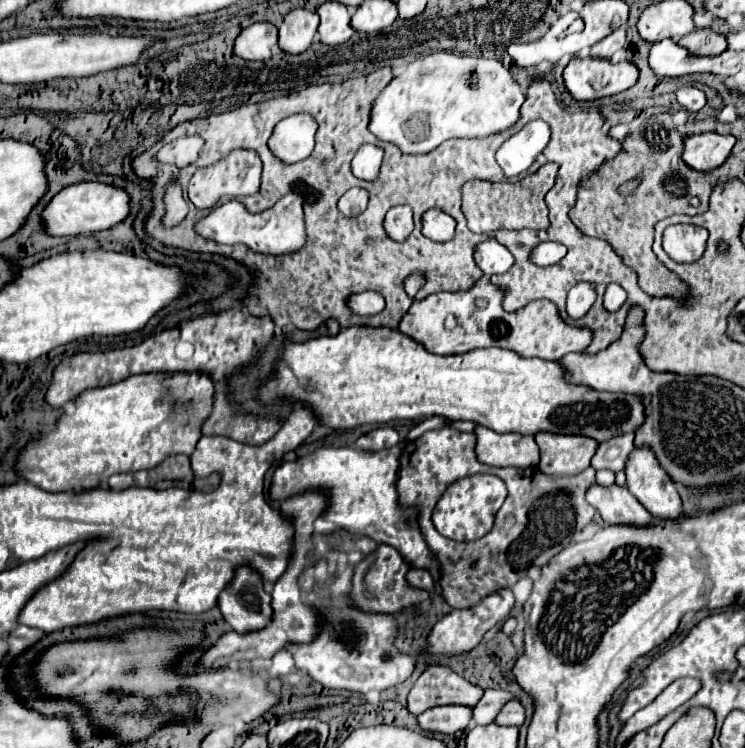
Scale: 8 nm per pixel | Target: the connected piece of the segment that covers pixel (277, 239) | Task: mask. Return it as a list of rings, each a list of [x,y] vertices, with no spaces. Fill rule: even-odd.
[[[288,194],[282,200],[278,200],[278,204],[274,204],[272,208],[258,212],[258,214],[248,212],[242,202],[230,200],[218,208],[214,208],[206,218],[202,218],[196,224],[195,230],[216,242],[244,244],[254,252],[264,252],[264,254],[274,254],[274,256],[282,254],[282,252],[292,252],[292,250],[298,250],[306,240],[302,198]]]

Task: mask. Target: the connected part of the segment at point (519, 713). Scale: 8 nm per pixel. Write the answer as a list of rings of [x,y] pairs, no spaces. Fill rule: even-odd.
[[[516,700],[506,704],[502,712],[496,718],[496,724],[510,724],[510,726],[522,726],[524,724],[524,706]]]

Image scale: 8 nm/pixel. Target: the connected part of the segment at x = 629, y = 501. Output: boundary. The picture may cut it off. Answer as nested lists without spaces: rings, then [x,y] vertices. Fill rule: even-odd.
[[[594,484],[594,488],[590,488],[586,496],[590,504],[594,504],[594,508],[602,514],[604,522],[610,526],[622,524],[648,528],[654,522],[650,512],[646,512],[646,508],[628,492],[628,488],[620,488],[616,484],[610,488],[602,488]]]

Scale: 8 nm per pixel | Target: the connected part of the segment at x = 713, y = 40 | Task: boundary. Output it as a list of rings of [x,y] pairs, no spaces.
[[[706,30],[686,34],[678,44],[694,56],[718,56],[726,50],[726,38],[718,32],[706,32]]]

